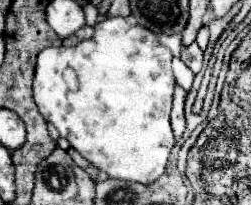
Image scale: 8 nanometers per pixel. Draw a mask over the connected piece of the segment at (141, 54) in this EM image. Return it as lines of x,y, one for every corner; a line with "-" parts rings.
109,17
103,19
95,25
95,35
91,39
85,39
73,47
47,47
37,55
37,67
35,67
35,81
33,81
33,97
35,103
39,107
39,113
45,117
45,121
53,123
61,137
65,137
71,147
75,147
89,163
93,163
97,169
105,171
109,177
113,179
125,179
125,181
135,181
135,183
153,183
157,181
167,165
169,153
175,145
175,135
171,131
171,123
169,123
169,113
171,113
171,99
173,99
173,87
175,87
175,77
171,71
171,51
163,45
159,45
157,35
141,25
133,25
129,23
127,17

